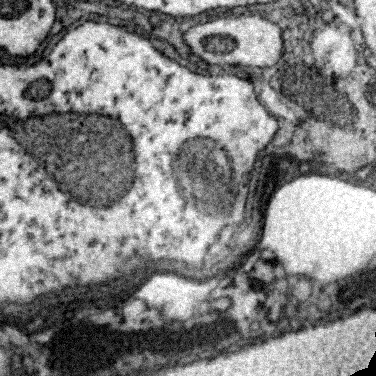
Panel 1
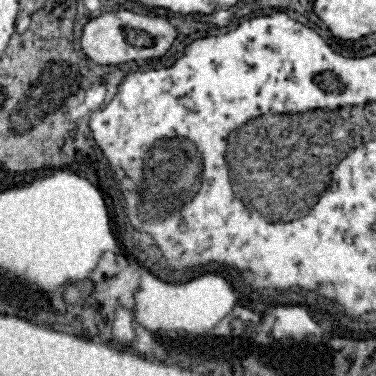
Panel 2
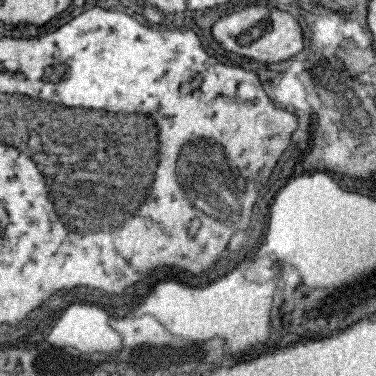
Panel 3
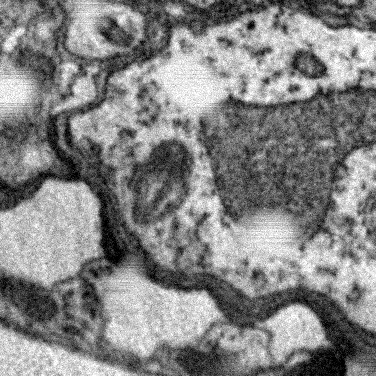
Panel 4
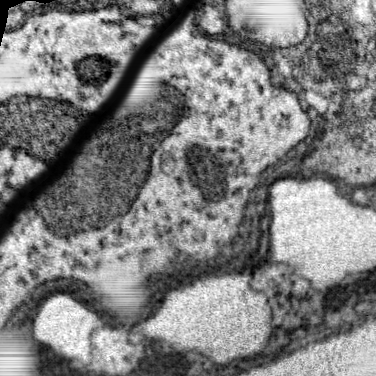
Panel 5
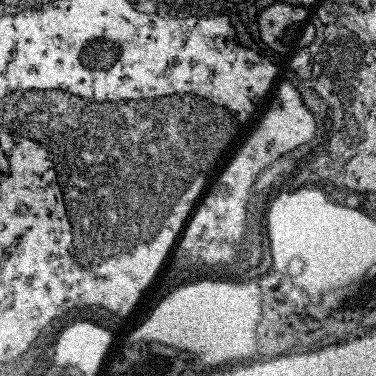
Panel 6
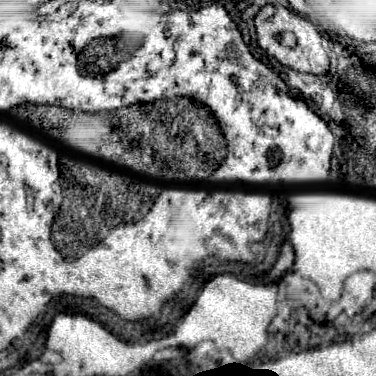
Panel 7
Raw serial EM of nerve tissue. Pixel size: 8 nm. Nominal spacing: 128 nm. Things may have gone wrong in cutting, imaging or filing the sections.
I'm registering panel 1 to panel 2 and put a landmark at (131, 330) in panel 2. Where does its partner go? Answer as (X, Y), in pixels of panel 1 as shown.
(244, 330)

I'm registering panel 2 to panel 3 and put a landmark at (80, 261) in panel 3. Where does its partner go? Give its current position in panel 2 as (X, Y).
(295, 261)

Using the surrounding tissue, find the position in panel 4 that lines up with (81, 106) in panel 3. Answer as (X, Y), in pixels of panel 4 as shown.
(294, 106)

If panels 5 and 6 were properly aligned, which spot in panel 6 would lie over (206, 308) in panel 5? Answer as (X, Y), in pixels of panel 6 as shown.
(193, 303)

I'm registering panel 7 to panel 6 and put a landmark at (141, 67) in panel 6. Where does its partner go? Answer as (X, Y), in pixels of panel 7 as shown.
(127, 72)

